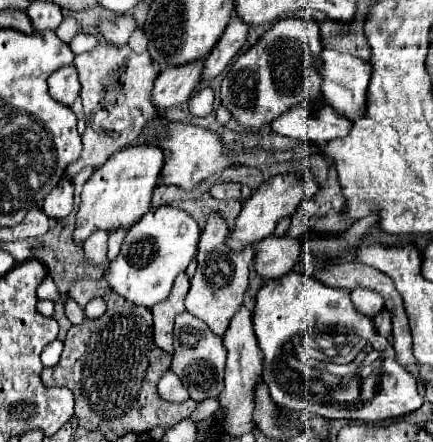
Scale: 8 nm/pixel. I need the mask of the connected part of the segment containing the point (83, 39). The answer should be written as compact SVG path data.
M81 32L81 34L77 34L77 36L73 38L73 42L69 44L69 48L71 48L75 54L79 54L79 52L85 52L85 50L93 50L97 44L99 44L97 36Z

